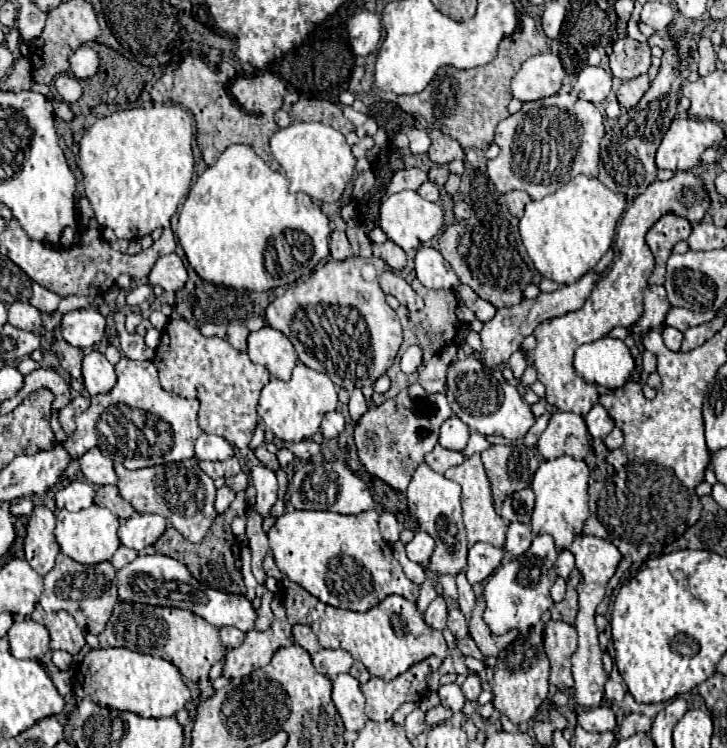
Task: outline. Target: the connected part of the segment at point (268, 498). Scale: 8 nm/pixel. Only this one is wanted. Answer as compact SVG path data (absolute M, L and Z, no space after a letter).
M255 464L251 466L251 478L253 478L253 486L257 488L257 502L255 502L255 512L261 514L261 518L271 516L271 508L277 502L277 478L275 472Z

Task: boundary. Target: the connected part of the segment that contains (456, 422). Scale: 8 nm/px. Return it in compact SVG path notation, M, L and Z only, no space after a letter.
M449 416L449 420L443 422L441 426L441 436L439 436L439 444L447 450L463 450L465 444L469 440L469 428L467 424L459 418L459 416Z

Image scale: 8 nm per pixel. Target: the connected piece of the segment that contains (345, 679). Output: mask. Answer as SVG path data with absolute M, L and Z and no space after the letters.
M339 674L333 680L333 702L343 718L347 732L359 732L365 726L365 696L359 690L357 678L353 678L351 674Z

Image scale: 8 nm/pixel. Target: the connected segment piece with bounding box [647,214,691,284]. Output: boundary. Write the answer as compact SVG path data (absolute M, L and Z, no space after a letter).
M675 214L663 216L649 232L647 232L647 246L655 256L655 268L649 278L649 284L663 284L665 280L665 262L679 240L689 238L691 224Z

